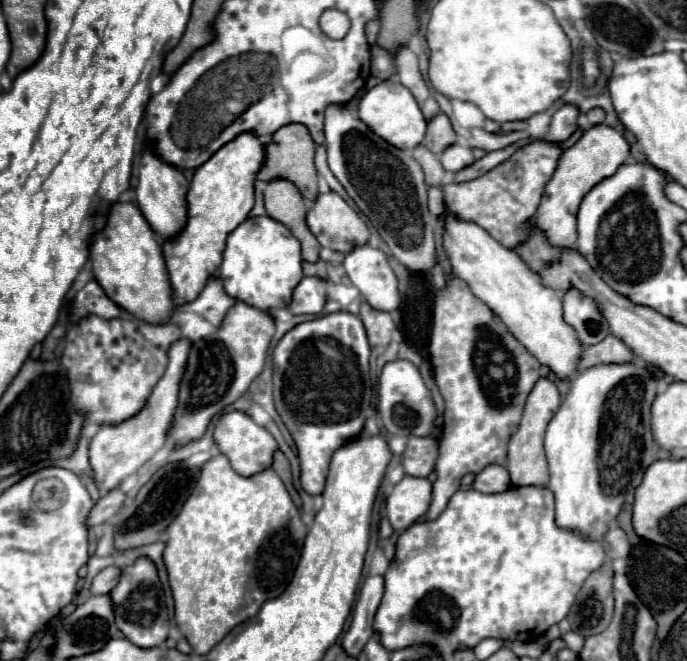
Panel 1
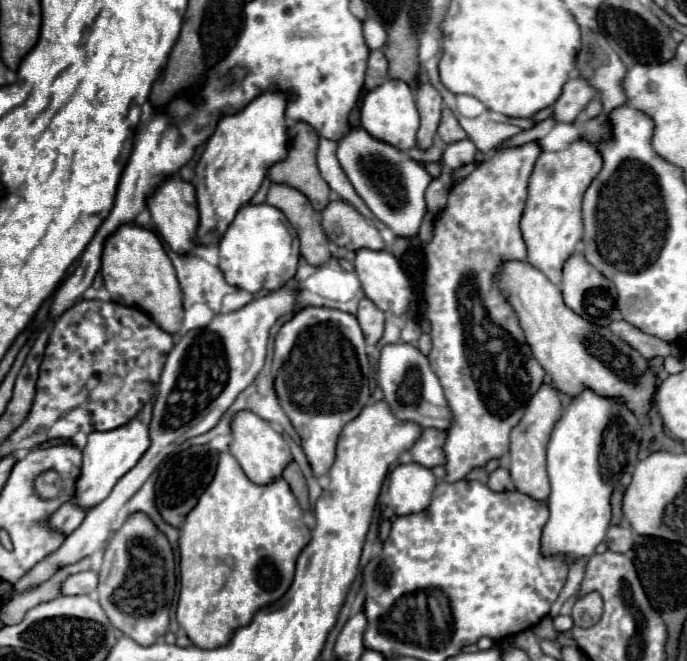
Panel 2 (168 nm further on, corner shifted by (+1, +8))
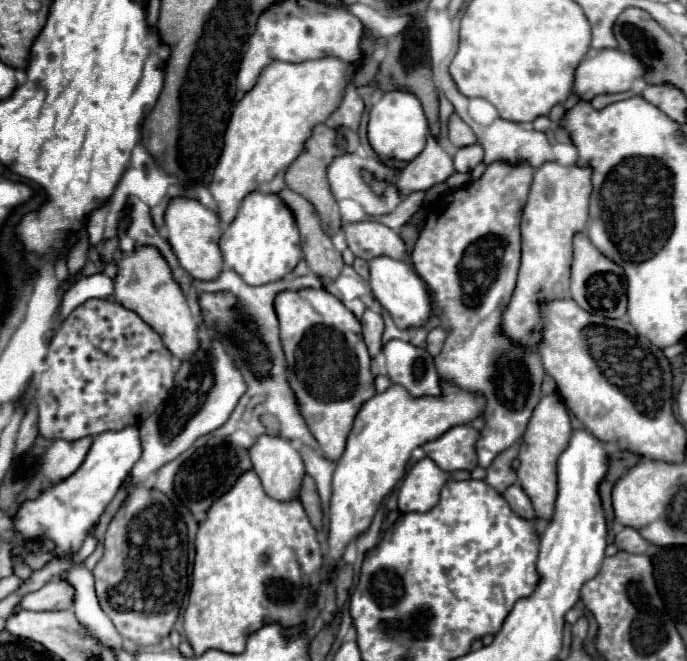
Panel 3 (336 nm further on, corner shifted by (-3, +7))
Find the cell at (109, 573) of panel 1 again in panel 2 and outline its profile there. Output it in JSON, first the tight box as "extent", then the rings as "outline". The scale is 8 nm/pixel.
{"extent":[62,572,98,596],"outline":[[[80,572],[80,574],[74,574],[70,576],[64,586],[62,586],[62,594],[70,596],[70,594],[92,594],[96,590],[96,578],[98,578],[98,572]]]}

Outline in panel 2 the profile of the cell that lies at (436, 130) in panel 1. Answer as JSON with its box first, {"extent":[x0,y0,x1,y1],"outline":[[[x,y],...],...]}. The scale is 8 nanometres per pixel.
{"extent":[438,108,466,144],"outline":[[[444,108],[442,110],[442,120],[440,120],[440,126],[438,126],[438,136],[442,142],[450,144],[450,142],[458,142],[462,138],[466,138],[466,132],[462,130],[462,126],[458,124],[458,120],[454,118],[452,110]]]}

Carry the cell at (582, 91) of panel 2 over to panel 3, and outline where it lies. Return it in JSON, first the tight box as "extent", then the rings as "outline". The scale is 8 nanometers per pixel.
{"extent":[574,49,648,101],"outline":[[[604,49],[578,65],[574,93],[584,101],[604,93],[622,93],[628,91],[636,79],[642,79],[646,71],[648,67],[644,67],[636,55],[620,49]]]}

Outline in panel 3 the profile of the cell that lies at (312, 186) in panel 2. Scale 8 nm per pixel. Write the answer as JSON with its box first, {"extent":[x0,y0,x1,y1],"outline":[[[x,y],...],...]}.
{"extent":[286,123,346,237],"outline":[[[320,123],[320,125],[314,127],[312,137],[306,141],[306,147],[300,153],[300,157],[286,169],[286,185],[292,191],[306,197],[314,205],[316,213],[322,219],[322,229],[330,237],[336,235],[342,229],[342,221],[340,221],[340,213],[338,213],[338,203],[336,203],[336,199],[334,199],[334,195],[332,195],[332,191],[328,187],[326,169],[328,169],[328,163],[332,163],[332,159],[336,155],[342,155],[344,151],[346,151],[346,141],[342,139],[342,135],[334,127],[330,127],[328,123]]]}

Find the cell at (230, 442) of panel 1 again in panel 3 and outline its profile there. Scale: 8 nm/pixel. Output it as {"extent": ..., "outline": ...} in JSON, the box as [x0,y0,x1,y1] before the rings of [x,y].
{"extent":[250,435,306,501],"outline":[[[262,435],[252,447],[250,447],[250,459],[254,465],[254,471],[258,473],[264,491],[276,499],[276,501],[292,501],[298,499],[296,491],[300,491],[300,479],[304,479],[306,475],[306,467],[302,463],[300,453],[292,447],[290,441],[282,439],[282,437],[268,437]]]}

